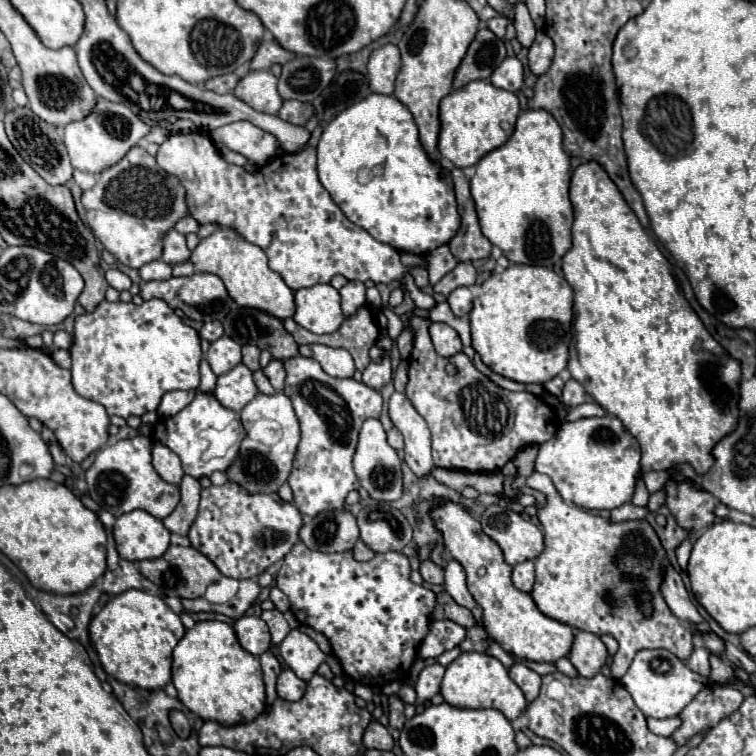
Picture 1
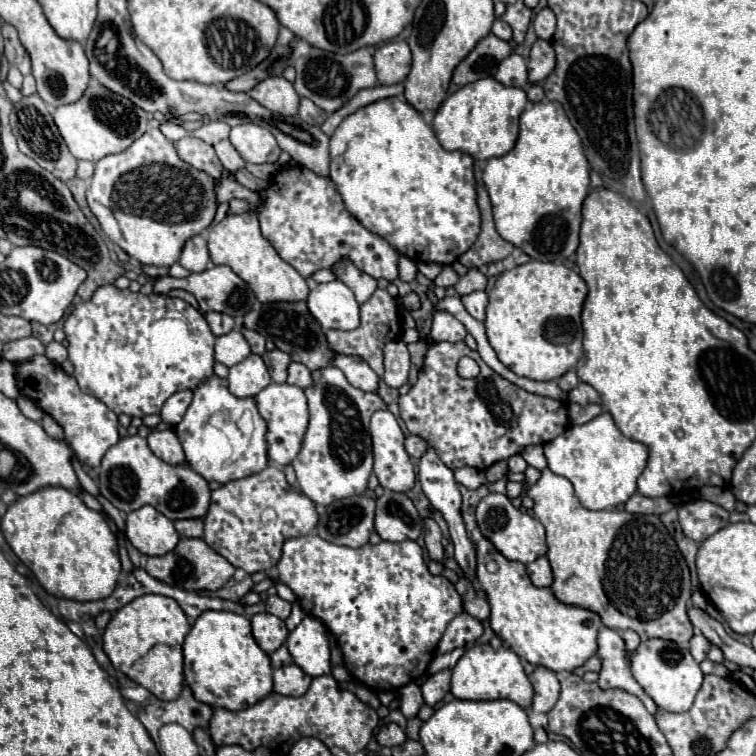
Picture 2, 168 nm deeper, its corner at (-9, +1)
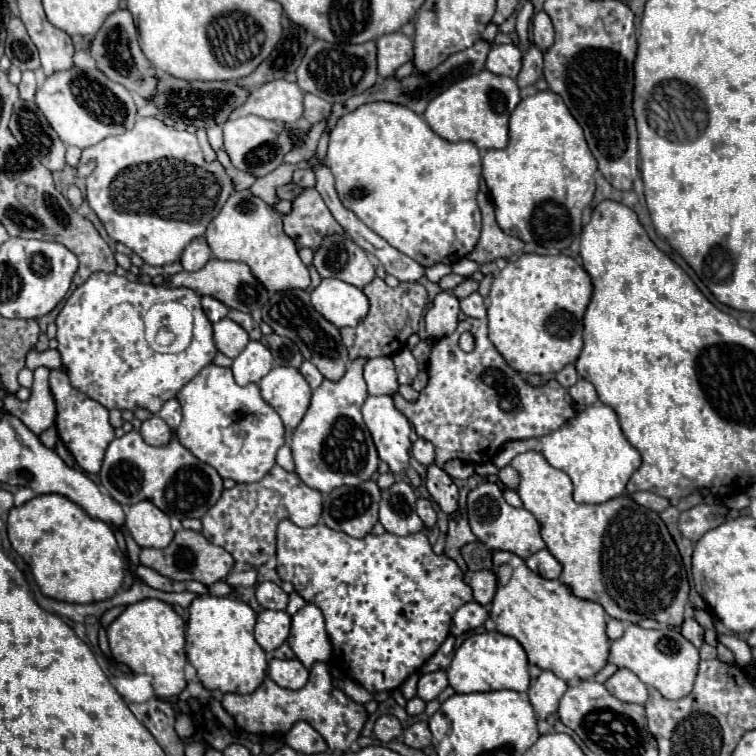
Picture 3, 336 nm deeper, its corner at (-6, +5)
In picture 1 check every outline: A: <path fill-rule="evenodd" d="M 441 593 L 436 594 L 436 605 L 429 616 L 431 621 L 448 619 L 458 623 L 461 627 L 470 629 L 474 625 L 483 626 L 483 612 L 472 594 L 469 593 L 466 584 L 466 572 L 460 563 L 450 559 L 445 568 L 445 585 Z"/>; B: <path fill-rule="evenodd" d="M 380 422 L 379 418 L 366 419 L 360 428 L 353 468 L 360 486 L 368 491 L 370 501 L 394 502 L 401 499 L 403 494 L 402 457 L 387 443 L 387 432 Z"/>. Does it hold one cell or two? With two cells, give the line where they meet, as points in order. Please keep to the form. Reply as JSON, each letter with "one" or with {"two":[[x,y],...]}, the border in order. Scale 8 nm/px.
{"A":{"two":[[444,590],[455,602],[471,612],[476,624]]},"B":"one"}

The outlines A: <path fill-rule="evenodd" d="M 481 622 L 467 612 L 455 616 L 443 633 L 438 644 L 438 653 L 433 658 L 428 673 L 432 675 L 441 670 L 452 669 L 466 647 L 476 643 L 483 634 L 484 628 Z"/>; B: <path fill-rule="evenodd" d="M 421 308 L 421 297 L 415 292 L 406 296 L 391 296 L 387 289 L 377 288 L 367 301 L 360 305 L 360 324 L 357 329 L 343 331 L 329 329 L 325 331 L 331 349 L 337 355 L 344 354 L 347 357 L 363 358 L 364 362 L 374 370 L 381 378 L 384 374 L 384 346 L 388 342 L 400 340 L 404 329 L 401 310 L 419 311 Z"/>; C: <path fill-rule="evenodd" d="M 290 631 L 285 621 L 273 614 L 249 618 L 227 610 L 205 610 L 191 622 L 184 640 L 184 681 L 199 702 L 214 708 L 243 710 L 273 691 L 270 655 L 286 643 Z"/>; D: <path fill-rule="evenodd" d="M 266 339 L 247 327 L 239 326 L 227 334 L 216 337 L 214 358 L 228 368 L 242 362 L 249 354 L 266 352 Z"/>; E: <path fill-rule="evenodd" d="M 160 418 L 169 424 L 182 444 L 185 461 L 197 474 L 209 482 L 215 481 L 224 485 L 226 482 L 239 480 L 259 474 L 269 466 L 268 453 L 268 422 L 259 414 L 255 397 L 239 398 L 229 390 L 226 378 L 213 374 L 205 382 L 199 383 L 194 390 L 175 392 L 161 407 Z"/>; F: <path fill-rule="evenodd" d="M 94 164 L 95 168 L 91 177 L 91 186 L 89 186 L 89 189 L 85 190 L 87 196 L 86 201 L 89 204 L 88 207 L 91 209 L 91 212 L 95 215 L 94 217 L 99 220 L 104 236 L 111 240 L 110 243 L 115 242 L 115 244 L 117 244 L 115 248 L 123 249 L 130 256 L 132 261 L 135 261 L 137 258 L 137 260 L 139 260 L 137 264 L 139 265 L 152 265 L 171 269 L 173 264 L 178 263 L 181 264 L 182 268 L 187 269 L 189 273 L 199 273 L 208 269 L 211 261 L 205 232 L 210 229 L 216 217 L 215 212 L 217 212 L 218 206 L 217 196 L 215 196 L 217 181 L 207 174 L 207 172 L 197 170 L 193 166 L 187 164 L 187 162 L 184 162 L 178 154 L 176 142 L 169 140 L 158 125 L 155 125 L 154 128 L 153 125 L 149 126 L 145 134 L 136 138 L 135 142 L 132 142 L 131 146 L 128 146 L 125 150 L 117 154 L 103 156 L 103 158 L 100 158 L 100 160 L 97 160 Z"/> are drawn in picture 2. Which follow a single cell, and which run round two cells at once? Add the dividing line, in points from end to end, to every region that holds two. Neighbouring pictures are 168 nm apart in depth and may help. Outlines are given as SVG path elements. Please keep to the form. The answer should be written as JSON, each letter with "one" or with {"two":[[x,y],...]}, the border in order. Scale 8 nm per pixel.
{"A":{"two":[[465,647],[459,646],[444,654],[438,653]]},"B":"one","C":{"two":[[250,618],[249,621],[254,640],[269,655]]},"D":{"two":[[239,327],[239,331],[251,352]]},"E":{"two":[[192,390],[192,397],[181,419],[172,427]]},"F":{"two":[[204,234],[194,235],[182,247],[178,262]]}}

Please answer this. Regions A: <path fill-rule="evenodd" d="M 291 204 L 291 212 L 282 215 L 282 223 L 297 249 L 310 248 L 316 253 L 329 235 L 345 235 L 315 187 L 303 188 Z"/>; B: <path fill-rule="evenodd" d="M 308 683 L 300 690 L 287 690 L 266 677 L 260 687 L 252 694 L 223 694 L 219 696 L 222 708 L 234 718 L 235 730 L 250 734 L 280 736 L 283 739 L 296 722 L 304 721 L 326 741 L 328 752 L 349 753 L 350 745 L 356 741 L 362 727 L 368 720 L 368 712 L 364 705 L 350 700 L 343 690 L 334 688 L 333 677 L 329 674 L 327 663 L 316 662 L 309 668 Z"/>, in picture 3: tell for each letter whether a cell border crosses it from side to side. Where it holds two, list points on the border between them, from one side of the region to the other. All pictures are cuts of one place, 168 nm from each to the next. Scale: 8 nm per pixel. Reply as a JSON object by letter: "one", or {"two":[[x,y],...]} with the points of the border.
{"A":"one","B":"one"}

